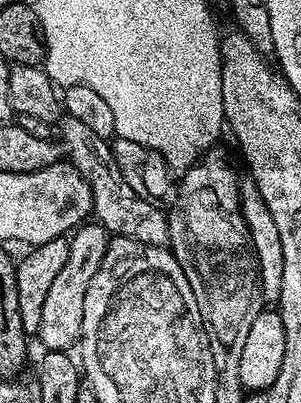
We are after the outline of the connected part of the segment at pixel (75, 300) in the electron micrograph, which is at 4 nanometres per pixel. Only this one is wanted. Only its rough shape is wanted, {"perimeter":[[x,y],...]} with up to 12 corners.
{"perimeter":[[87,221],[69,239],[37,338],[70,352],[83,337],[85,293],[109,234]]}

